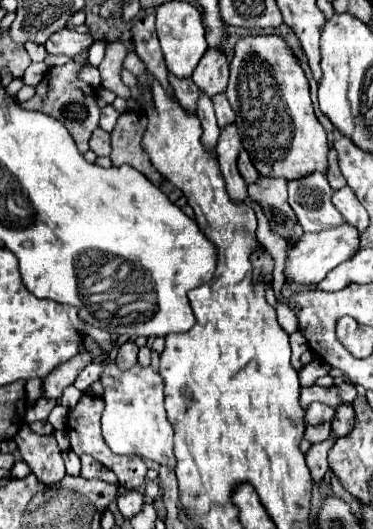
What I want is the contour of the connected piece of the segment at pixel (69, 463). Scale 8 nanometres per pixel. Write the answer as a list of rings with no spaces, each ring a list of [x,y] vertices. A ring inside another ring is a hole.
[[[71,450],[63,452],[62,457],[65,462],[66,473],[79,476],[81,469],[80,458]]]

